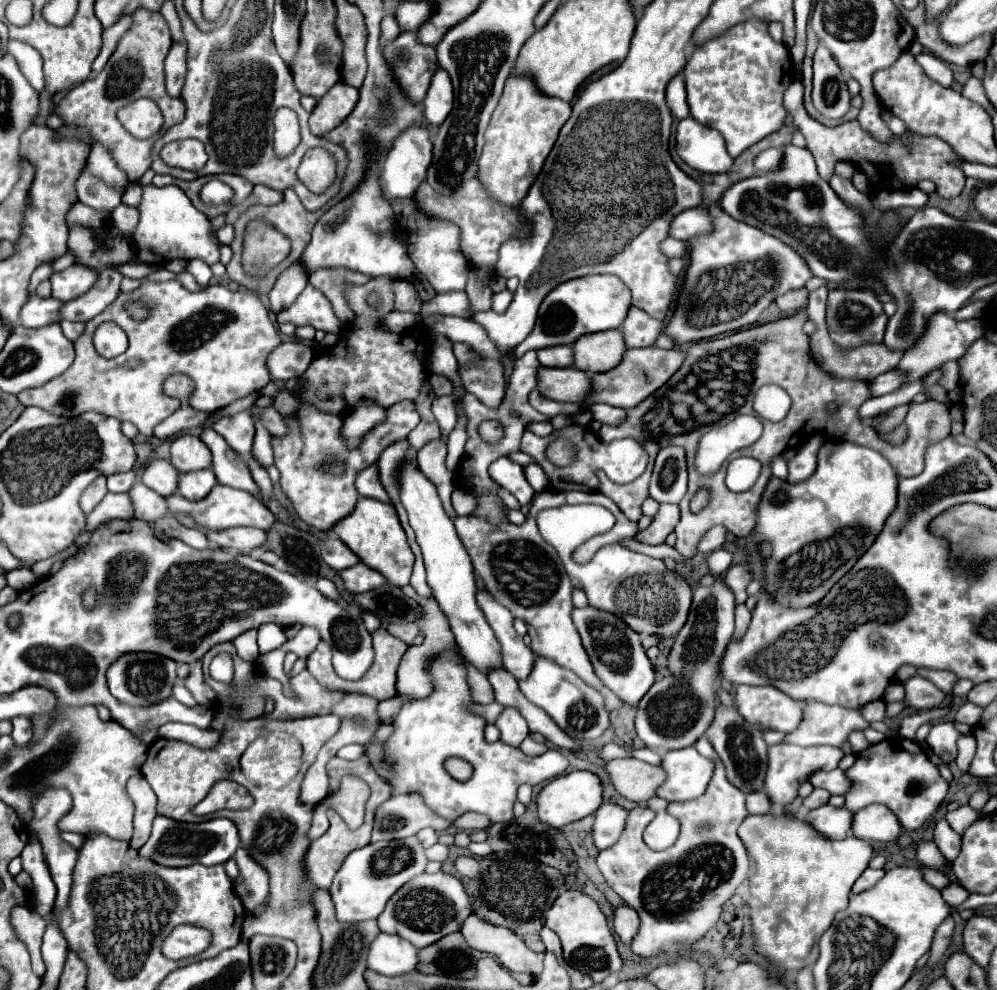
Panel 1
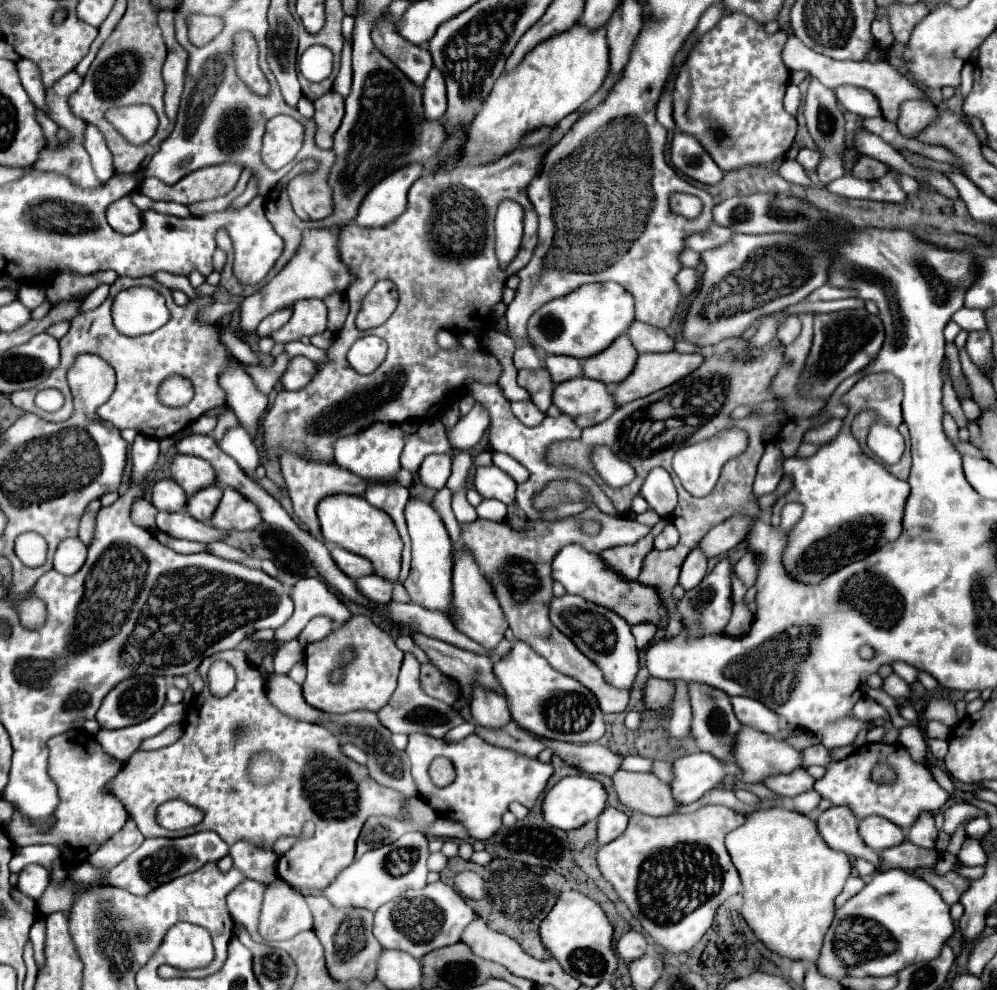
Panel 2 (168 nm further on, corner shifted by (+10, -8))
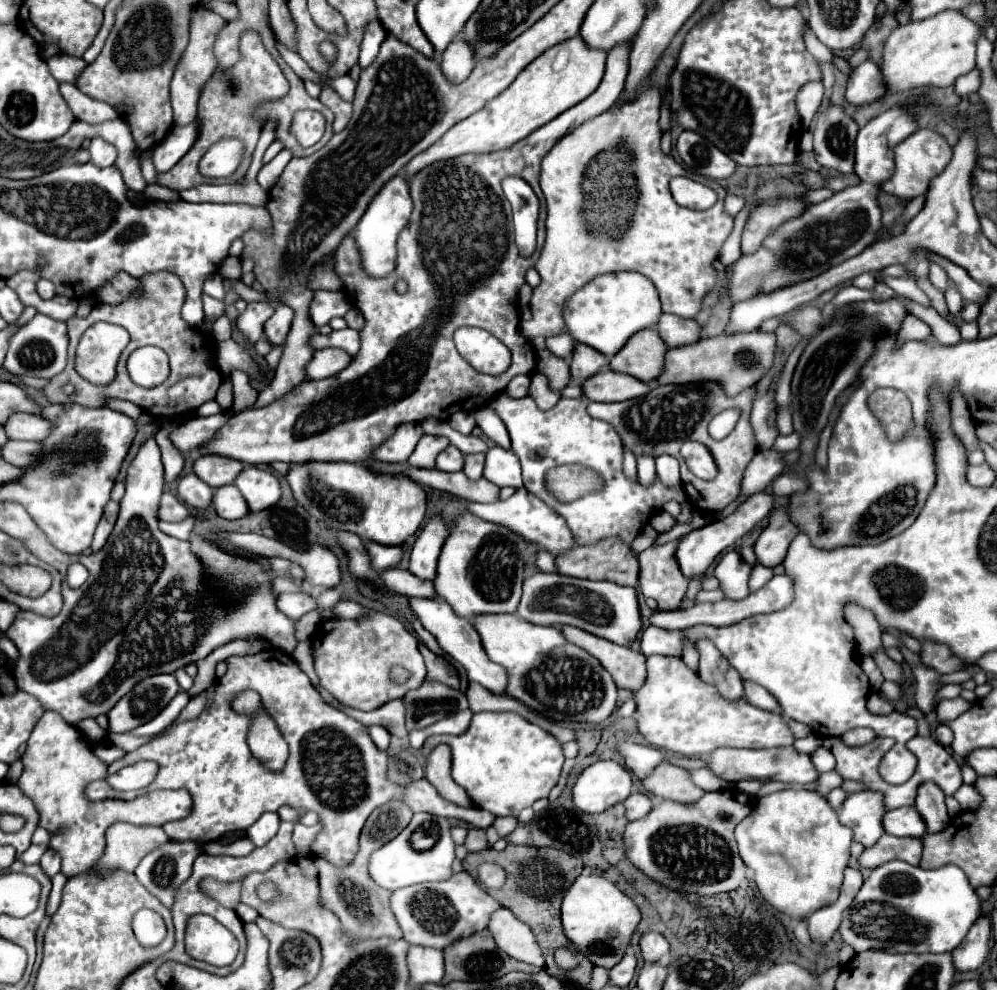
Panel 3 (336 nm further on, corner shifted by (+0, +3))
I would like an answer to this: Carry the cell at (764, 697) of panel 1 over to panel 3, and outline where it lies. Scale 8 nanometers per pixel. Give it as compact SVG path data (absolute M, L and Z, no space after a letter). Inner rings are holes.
M743 681L743 687L745 687L745 697L751 705L765 709L765 711L777 711L779 709L777 699L767 689L763 689L761 685L757 685L753 681Z

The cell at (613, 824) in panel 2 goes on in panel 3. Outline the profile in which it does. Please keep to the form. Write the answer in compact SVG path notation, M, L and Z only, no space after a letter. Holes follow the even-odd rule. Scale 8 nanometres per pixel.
M633 793L623 805L625 805L627 819L635 821L635 819L645 817L645 813L649 813L653 809L653 799L647 797L645 793Z

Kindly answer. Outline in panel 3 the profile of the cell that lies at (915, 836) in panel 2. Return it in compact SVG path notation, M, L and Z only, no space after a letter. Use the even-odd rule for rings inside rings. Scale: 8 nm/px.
M931 781L919 785L915 809L925 819L927 833L939 833L941 829L945 829L949 815L945 807L945 793L939 789L939 785L933 785Z

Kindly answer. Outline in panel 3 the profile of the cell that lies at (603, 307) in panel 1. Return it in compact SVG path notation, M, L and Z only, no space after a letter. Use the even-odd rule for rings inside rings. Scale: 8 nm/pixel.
M621 271L595 277L593 283L589 283L585 289L579 289L567 301L565 323L567 331L577 343L585 343L613 357L633 333L655 327L661 313L661 301L655 285L641 273Z

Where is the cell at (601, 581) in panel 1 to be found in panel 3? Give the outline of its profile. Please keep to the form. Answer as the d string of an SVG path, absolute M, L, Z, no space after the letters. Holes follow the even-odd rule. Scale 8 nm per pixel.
M525 487L517 489L507 501L497 501L495 505L491 505L491 503L487 503L487 505L467 503L467 511L471 511L473 515L485 517L485 521L493 521L497 525L505 525L505 527L513 529L515 533L519 533L527 541L537 543L541 549L547 549L553 555L561 553L561 549L569 549L569 545L573 545L573 535L569 533L565 519L561 515L557 515L551 507L547 507L533 493L529 493Z

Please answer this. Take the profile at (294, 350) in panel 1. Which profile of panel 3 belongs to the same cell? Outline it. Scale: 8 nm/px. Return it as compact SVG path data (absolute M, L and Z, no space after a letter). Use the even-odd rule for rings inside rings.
M319 349L311 363L307 365L307 377L309 379L323 379L323 377L333 377L335 373L341 373L353 357L343 351L343 349Z

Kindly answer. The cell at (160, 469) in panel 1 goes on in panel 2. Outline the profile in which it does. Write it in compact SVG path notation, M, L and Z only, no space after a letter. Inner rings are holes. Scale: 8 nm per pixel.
M159 480L153 486L151 502L159 512L179 512L185 508L187 494L175 484L175 480Z

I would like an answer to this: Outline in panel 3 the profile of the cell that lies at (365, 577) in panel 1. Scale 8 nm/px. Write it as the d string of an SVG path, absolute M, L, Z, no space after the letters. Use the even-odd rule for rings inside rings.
M387 569L385 573L381 573L381 581L385 583L385 587L397 595L405 595L405 597L435 597L435 589L433 589L433 581L427 579L419 579L415 577L411 571L403 571L403 569Z

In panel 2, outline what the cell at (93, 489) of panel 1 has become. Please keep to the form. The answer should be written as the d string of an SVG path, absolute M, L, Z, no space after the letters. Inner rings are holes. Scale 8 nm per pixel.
M93 500L87 504L83 516L81 516L81 522L79 522L79 538L83 544L89 544L91 542L91 532L95 528L95 516L97 516L97 510L101 508L101 502L99 500Z

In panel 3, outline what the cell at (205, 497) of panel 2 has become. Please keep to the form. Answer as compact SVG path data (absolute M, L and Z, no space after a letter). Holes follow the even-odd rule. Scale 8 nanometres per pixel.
M225 485L221 489L215 489L213 505L217 515L223 519L241 519L251 511L245 497L235 485Z

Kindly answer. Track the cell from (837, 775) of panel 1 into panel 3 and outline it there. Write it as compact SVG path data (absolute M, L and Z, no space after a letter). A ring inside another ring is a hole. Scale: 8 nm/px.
M721 747L715 753L711 753L707 757L709 761L709 769L713 769L713 773L725 781L745 781L745 779L757 779L761 783L765 781L783 781L783 783L811 783L819 777L817 769L811 763L811 757L805 753L795 751L795 747L771 747L771 749L729 749L729 747Z

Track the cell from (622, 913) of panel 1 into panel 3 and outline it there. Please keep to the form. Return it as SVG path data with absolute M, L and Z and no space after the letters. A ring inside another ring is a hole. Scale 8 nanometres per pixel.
M649 931L641 937L641 953L645 963L665 961L665 955L669 955L669 943L661 933Z

